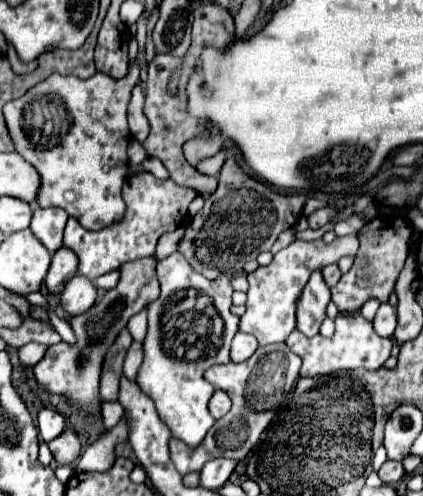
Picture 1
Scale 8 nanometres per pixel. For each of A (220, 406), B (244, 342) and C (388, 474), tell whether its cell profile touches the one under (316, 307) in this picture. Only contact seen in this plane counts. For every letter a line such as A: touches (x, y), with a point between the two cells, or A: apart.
A: apart
B: apart
C: apart

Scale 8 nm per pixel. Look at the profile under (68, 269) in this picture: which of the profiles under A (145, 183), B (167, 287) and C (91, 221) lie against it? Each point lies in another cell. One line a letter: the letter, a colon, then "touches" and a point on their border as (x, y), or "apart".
A: touches (74, 254)
B: apart
C: apart

